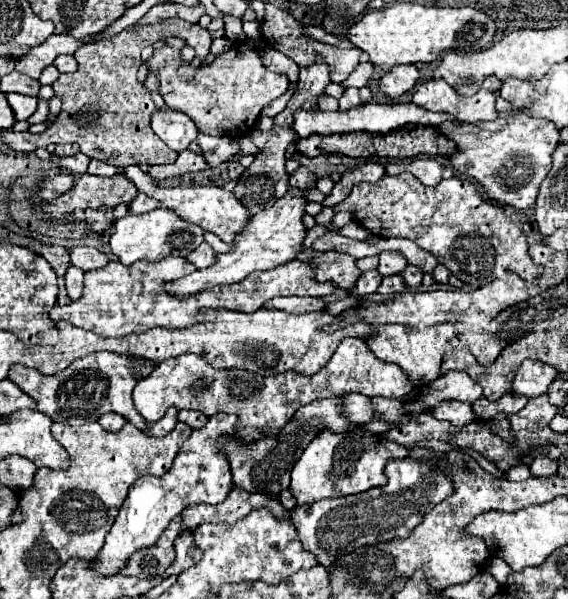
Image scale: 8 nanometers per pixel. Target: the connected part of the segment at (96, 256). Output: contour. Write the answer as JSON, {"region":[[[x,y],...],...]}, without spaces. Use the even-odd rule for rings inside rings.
{"region":[[[73,247],[71,249],[71,263],[83,271],[101,269],[109,263],[109,257],[93,247]]]}

